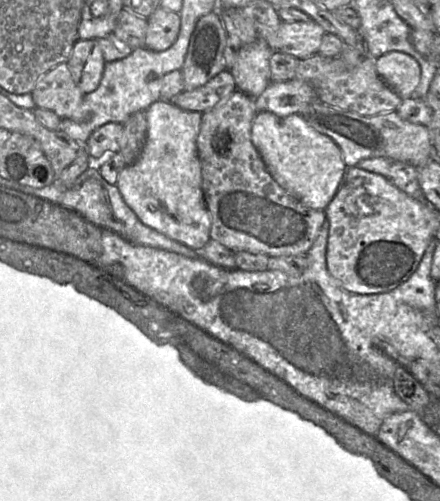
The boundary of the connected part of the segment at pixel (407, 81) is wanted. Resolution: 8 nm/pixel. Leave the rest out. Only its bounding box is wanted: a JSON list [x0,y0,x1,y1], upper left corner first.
[375,51,421,98]

